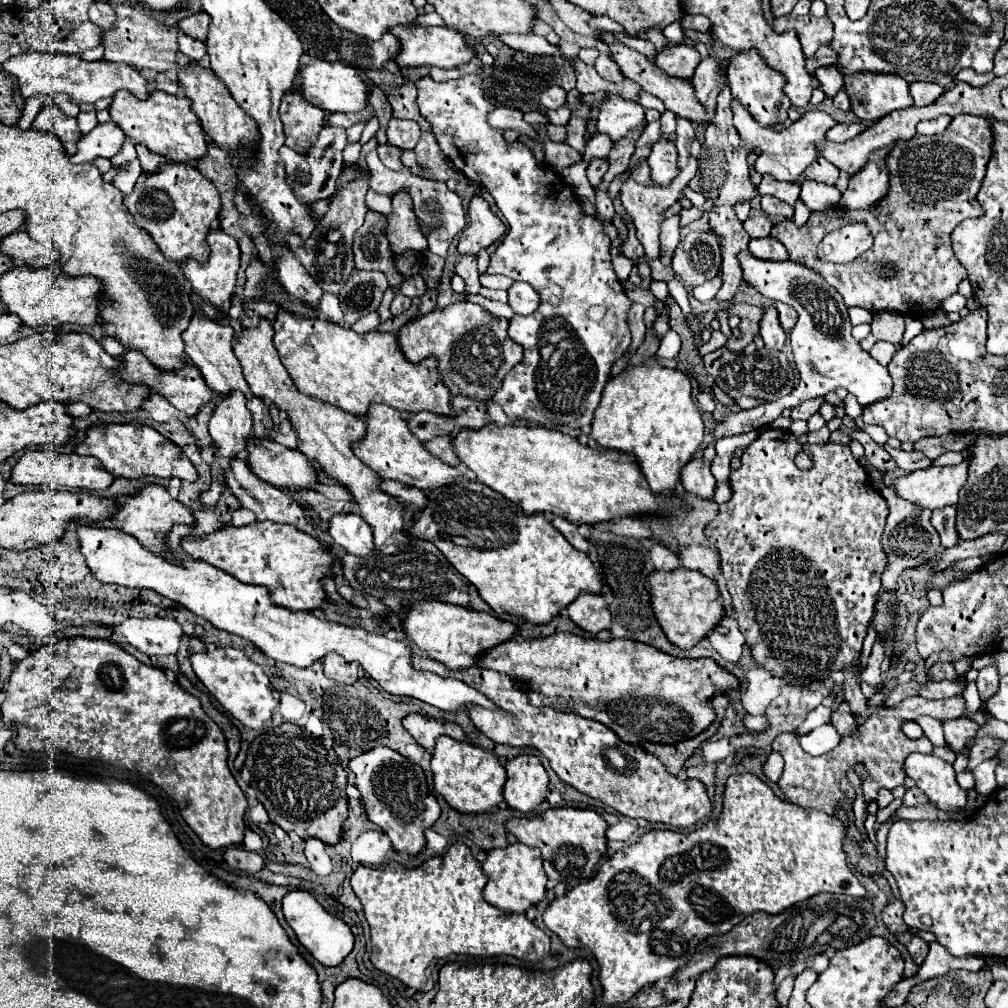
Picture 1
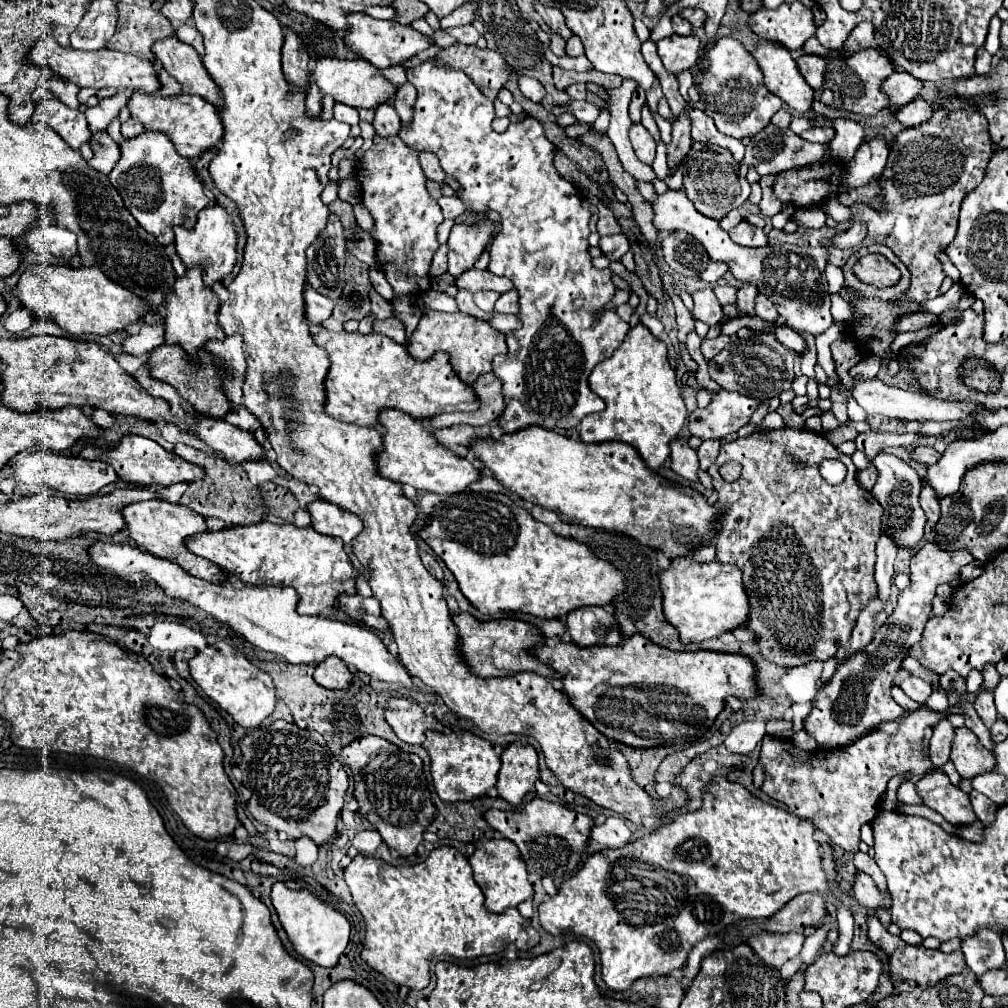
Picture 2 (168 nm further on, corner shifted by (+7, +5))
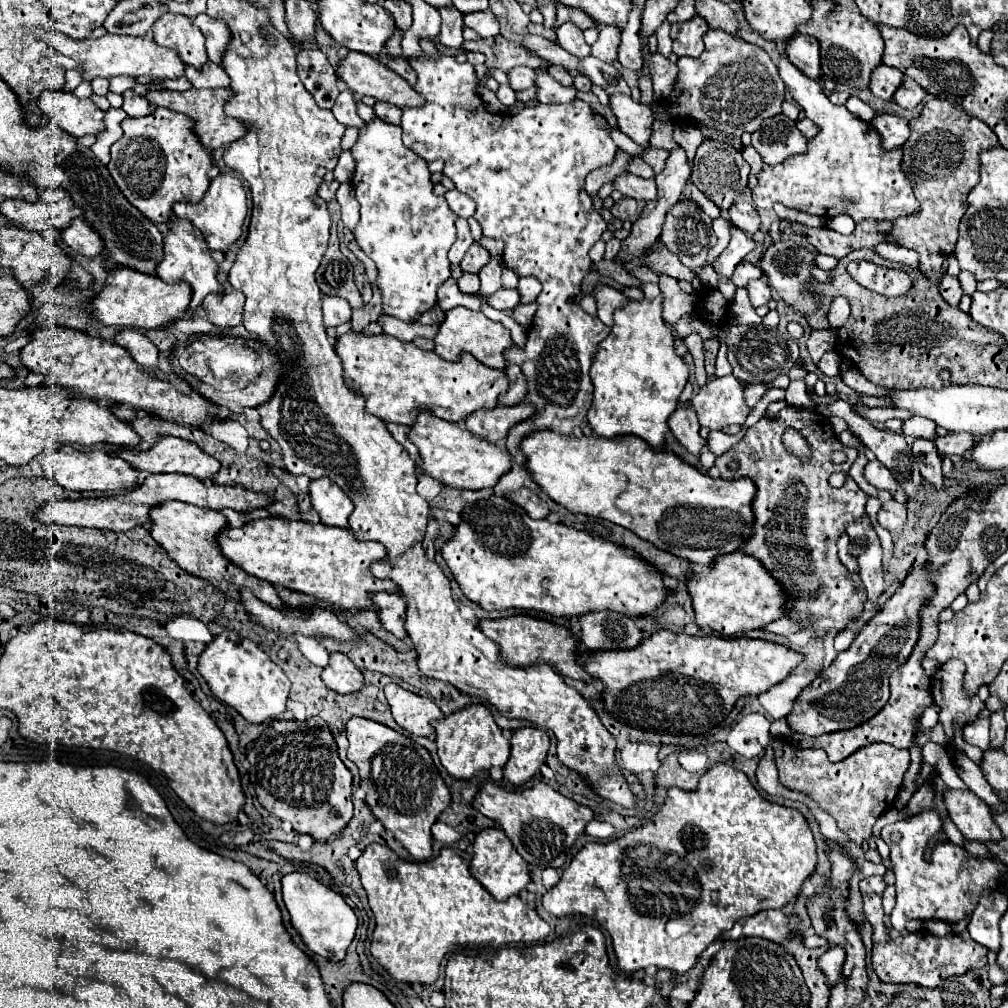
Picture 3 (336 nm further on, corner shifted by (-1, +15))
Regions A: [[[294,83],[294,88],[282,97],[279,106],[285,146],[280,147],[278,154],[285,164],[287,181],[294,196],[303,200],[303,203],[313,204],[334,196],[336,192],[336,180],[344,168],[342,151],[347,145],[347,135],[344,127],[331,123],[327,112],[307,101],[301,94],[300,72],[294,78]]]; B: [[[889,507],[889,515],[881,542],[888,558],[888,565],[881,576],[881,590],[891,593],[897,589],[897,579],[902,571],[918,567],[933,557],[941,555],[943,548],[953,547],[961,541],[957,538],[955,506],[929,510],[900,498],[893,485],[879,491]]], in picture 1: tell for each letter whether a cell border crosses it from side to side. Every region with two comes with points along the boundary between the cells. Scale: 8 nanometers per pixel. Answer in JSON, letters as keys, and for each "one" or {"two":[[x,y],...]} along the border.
{"A":{"two":[[327,116],[323,120],[315,141],[306,149],[296,151],[287,145],[285,146]]},"B":{"two":[[932,511],[929,523],[939,536],[939,543],[943,547]]}}

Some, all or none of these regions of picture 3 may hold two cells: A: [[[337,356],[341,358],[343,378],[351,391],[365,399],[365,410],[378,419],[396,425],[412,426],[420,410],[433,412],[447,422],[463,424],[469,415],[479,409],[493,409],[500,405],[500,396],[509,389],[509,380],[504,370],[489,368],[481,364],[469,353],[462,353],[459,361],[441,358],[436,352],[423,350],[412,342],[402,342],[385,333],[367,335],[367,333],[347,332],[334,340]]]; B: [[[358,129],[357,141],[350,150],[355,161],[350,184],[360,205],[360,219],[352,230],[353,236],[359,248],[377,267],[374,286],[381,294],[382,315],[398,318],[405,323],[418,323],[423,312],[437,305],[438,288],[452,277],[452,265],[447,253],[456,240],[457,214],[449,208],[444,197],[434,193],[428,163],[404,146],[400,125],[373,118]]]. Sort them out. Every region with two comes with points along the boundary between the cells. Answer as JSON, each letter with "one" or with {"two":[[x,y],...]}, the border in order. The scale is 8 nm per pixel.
{"A":"one","B":"one"}

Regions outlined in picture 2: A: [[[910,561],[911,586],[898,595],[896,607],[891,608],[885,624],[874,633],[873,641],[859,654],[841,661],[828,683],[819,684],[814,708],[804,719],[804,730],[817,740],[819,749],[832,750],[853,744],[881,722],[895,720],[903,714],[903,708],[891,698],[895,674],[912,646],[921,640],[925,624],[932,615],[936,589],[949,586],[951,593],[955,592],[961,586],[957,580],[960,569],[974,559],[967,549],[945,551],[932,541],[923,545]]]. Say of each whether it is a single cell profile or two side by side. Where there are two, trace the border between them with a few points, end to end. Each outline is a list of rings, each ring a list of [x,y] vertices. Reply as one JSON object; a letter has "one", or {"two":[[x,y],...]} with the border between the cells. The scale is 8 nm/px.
{"A":"one"}

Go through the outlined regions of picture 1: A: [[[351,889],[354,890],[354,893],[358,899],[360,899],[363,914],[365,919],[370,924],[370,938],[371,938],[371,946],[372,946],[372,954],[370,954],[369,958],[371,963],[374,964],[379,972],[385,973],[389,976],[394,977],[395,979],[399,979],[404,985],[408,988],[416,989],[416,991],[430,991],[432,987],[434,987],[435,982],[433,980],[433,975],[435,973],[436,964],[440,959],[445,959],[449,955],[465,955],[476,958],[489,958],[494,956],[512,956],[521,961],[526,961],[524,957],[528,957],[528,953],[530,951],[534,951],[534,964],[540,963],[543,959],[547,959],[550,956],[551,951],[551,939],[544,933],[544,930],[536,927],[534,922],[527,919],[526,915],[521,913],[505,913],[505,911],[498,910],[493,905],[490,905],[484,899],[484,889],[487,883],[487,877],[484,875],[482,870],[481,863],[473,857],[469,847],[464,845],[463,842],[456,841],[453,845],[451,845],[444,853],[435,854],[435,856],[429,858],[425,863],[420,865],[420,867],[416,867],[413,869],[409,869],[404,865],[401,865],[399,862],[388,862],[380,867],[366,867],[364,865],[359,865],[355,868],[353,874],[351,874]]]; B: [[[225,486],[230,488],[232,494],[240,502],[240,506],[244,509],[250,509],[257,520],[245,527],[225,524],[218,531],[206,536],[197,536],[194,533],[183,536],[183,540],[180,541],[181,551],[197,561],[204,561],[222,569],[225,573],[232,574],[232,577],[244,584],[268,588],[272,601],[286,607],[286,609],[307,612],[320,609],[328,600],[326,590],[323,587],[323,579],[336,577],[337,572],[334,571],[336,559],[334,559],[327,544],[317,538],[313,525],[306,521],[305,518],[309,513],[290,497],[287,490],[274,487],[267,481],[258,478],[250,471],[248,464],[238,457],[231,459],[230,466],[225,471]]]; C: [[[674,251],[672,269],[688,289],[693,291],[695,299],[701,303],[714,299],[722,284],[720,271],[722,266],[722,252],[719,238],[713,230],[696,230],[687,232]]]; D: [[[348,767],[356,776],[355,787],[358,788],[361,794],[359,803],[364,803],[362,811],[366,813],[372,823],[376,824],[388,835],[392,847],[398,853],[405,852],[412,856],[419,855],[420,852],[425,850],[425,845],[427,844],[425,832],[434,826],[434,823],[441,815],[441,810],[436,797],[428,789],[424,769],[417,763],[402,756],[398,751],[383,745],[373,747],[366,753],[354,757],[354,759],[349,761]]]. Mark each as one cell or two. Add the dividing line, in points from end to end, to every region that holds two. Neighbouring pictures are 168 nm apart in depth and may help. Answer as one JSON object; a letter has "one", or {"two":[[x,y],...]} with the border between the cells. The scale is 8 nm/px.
{"A":"one","B":{"two":[[256,520],[266,519],[293,524],[300,530],[315,536]]},"C":{"two":[[719,274],[705,281],[691,289]]},"D":"one"}

